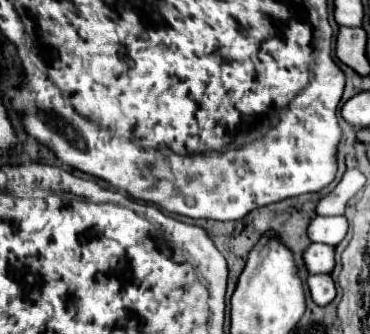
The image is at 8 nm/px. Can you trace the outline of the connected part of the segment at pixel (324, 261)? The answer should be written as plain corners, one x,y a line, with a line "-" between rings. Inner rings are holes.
311,244
303,250
303,262
309,274
329,274
335,266
333,246

